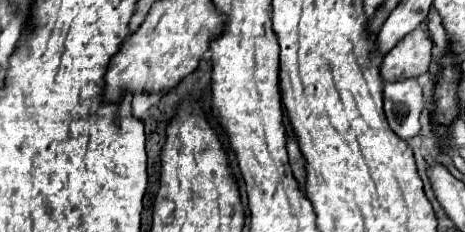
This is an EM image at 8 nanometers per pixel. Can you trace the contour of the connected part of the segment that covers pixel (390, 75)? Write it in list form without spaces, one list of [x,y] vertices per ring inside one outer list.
[[[423,30],[407,34],[381,62],[381,78],[385,82],[417,78],[425,74],[433,60],[433,40]]]

